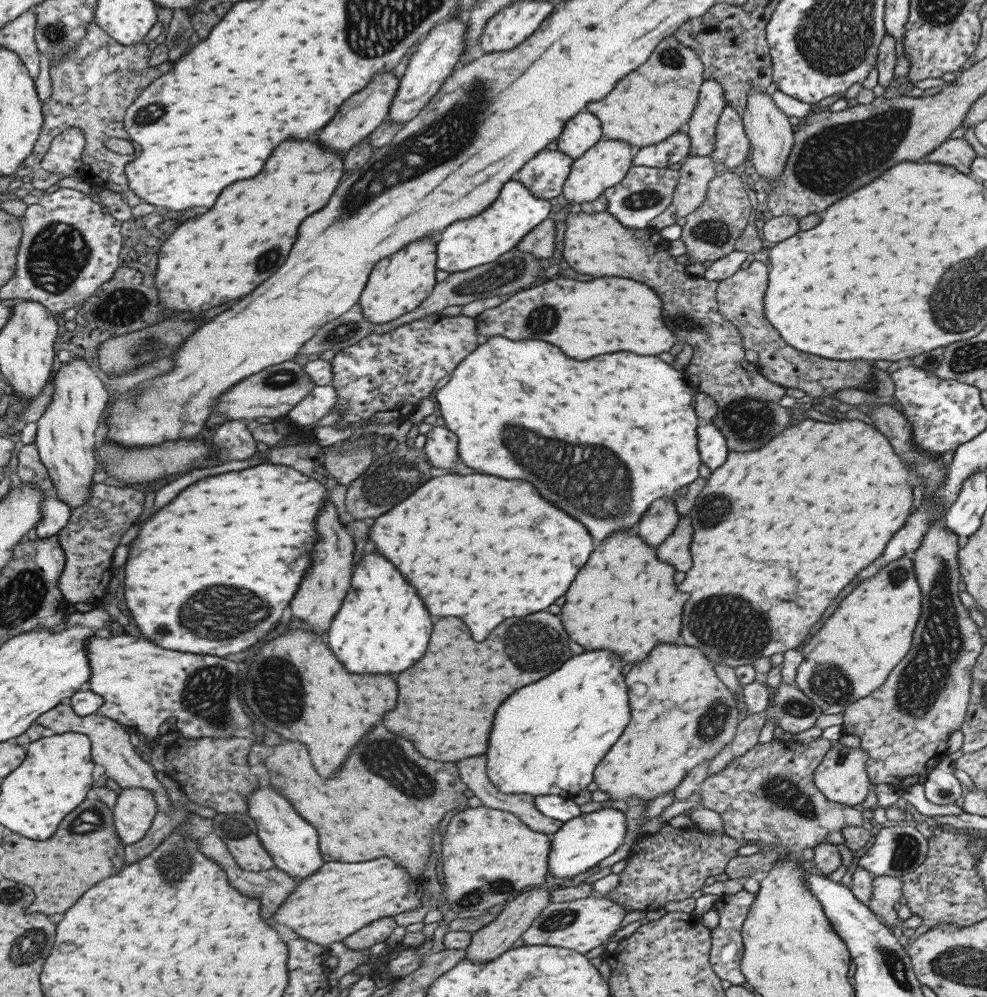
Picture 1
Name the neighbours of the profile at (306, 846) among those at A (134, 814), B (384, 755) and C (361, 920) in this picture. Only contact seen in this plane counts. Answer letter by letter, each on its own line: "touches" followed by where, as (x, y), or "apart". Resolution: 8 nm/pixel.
A: apart
B: touches (298, 815)
C: touches (310, 874)

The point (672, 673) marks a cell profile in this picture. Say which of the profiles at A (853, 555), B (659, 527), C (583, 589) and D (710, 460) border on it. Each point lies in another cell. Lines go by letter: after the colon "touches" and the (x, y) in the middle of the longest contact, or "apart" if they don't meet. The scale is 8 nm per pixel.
A: touches (699, 650)
B: apart
C: touches (652, 648)
D: apart

